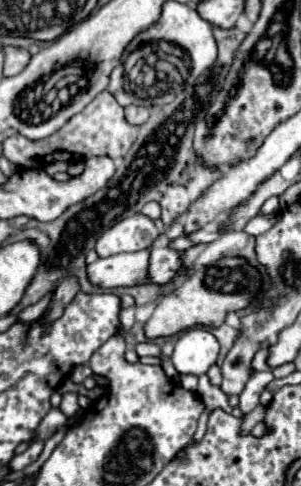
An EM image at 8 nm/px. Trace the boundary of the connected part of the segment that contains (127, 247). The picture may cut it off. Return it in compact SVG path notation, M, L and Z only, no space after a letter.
M141 213L127 217L113 227L109 227L97 241L99 257L109 257L117 253L133 253L141 249L149 249L157 239L159 231L153 221Z

